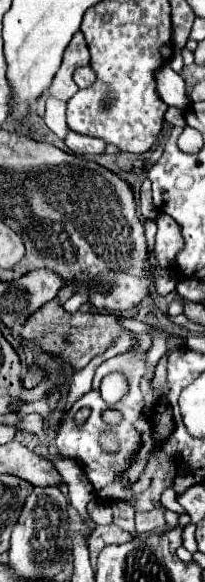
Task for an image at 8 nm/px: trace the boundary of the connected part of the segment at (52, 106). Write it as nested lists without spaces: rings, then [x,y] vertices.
[[[47,98],[45,110],[45,124],[49,126],[49,130],[53,130],[59,138],[63,138],[67,134],[67,122],[65,122],[65,102],[55,100],[55,98]]]

